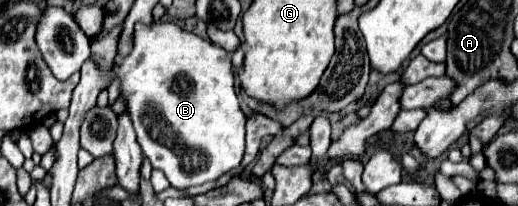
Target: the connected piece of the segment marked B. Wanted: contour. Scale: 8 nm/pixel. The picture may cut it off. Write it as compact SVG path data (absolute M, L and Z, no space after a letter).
M162 21L162 23L152 23L152 25L136 23L132 51L126 57L116 55L116 59L114 59L114 79L120 81L120 97L124 99L126 111L128 111L128 115L132 119L132 125L134 125L134 131L136 131L136 139L138 139L140 147L144 149L144 155L150 159L154 169L164 171L164 175L166 175L166 179L170 181L172 187L186 189L186 187L192 187L192 185L202 185L206 181L216 181L220 175L224 175L224 173L228 173L228 171L232 171L232 169L236 169L240 165L242 155L244 155L244 125L246 125L246 117L240 111L238 97L236 97L236 91L234 91L232 61L230 61L228 53L222 47L210 43L208 39L202 39L202 37L198 37L194 33L188 33L188 31L180 29L172 21Z

